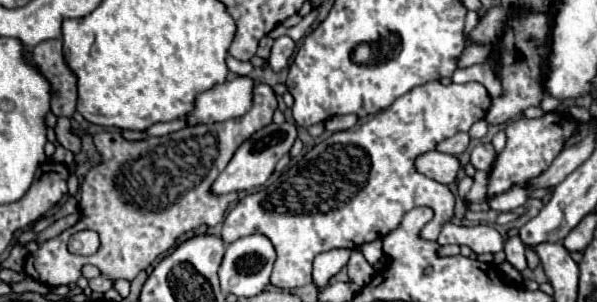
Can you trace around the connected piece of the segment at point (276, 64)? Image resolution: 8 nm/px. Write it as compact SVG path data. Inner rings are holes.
M278 37L274 41L274 47L272 47L272 55L268 59L268 65L274 69L274 71L280 71L288 65L292 53L294 53L294 41L290 37Z

